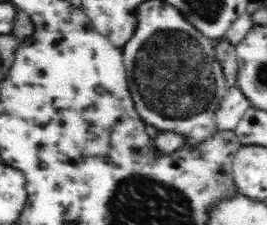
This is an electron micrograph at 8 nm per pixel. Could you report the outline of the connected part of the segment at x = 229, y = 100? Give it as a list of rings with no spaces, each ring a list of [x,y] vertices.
[[[229,85],[219,109],[215,112],[215,122],[219,131],[235,131],[249,108],[251,104],[248,98],[244,97],[235,85]]]

